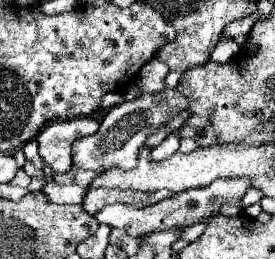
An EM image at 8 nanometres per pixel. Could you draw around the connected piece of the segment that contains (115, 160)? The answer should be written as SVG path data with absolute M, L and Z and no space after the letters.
M143 94L137 100L123 102L119 106L113 106L101 120L101 128L95 136L83 136L75 140L75 146L71 146L73 166L77 168L89 168L89 170L111 170L111 168L123 168L131 170L137 162L137 150L145 146L145 136L151 128L165 124L177 116L175 110L169 110L165 106L165 100L155 100L153 94Z

